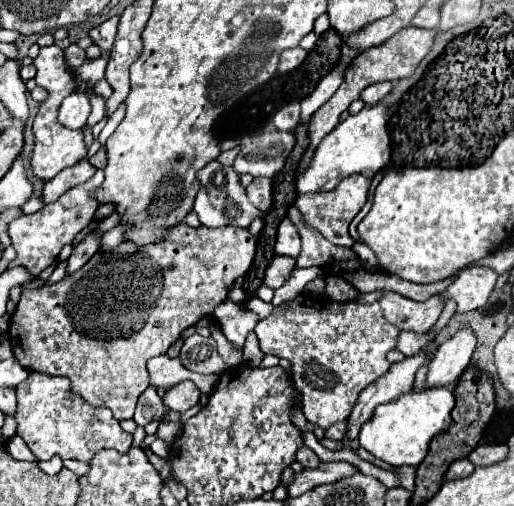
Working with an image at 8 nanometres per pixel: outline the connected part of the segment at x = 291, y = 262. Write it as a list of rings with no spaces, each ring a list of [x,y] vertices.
[[[276,256],[270,266],[266,268],[266,276],[264,276],[264,282],[266,286],[270,288],[280,288],[292,274],[292,270],[296,268],[296,260],[290,258],[290,256]]]

